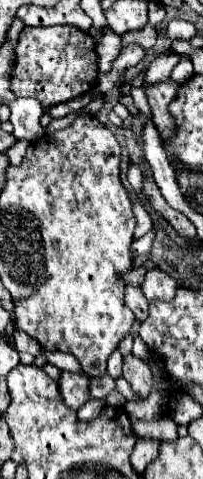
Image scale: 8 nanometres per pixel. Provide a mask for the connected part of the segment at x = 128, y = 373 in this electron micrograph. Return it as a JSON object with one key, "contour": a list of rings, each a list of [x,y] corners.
{"contour":[[[127,355],[123,361],[123,377],[129,381],[133,393],[139,399],[145,399],[151,393],[153,373],[151,373],[147,361],[137,359],[135,355]]]}

